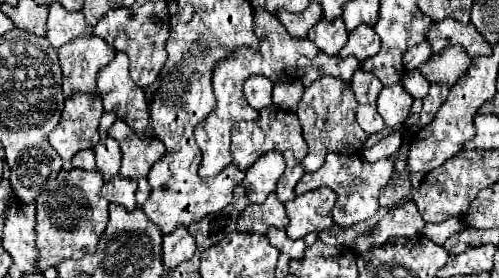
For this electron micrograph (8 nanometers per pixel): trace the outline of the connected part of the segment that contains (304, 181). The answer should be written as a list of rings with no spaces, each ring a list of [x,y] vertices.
[[[399,151],[397,155],[389,157],[389,159],[382,159],[374,163],[362,160],[359,154],[341,154],[341,153],[329,153],[327,159],[325,159],[325,165],[315,171],[315,173],[305,173],[301,177],[301,181],[295,185],[295,195],[303,195],[303,191],[311,191],[311,189],[319,189],[319,187],[329,187],[337,193],[337,202],[331,211],[331,217],[335,221],[335,225],[351,225],[351,223],[357,223],[357,221],[363,221],[363,219],[369,219],[377,213],[377,209],[380,208],[379,194],[381,189],[385,187],[385,183],[391,179],[391,175],[395,173],[395,159],[399,157]]]

